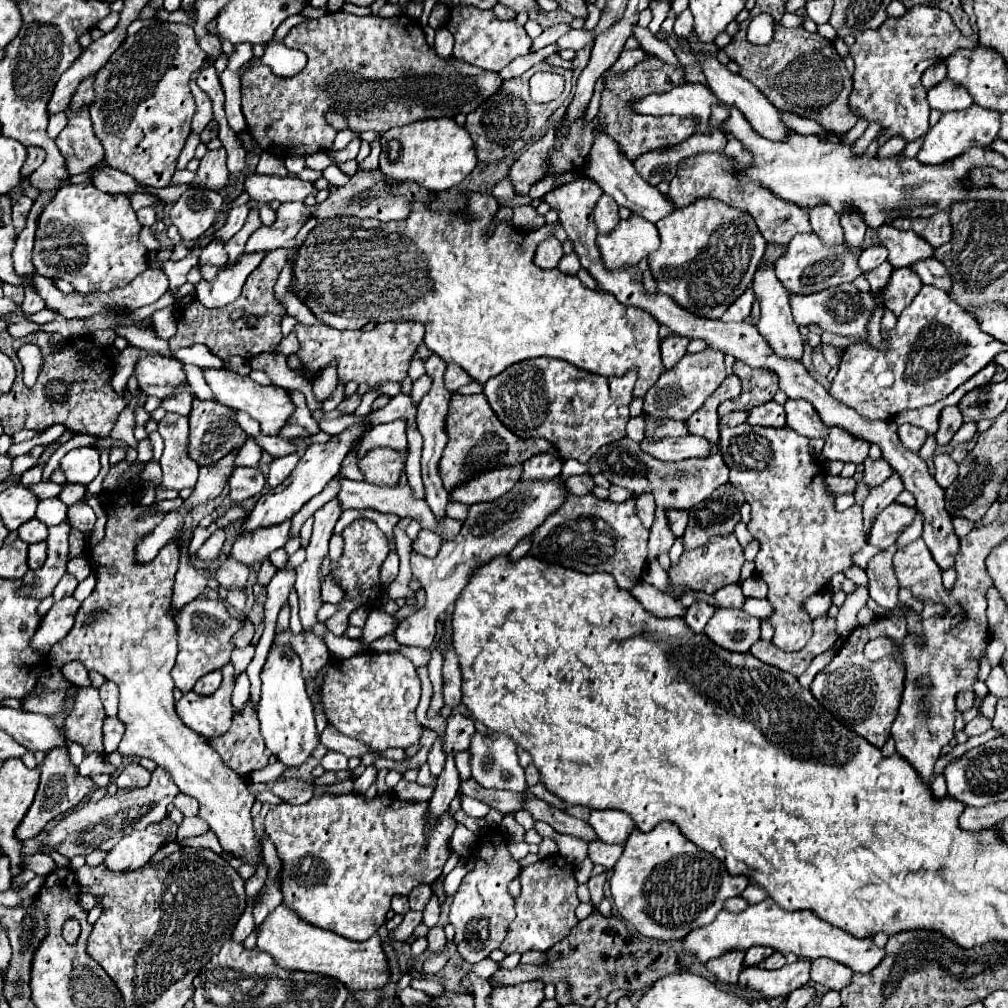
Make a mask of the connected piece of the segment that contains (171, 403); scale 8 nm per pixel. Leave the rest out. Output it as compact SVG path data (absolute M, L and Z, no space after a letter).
M184 391L182 395L170 397L166 401L162 401L162 409L166 409L168 413L178 413L178 415L190 415L192 409L192 397L188 391Z

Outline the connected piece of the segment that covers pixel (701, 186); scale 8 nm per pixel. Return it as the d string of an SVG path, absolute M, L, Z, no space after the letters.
M706 153L682 161L676 177L670 181L670 191L666 193L666 197L672 201L674 207L686 207L694 201L694 197L712 197L730 207L744 209L754 217L762 237L768 243L788 243L798 233L812 233L808 213L802 207L798 207L792 201L776 197L758 181L738 177L736 163L724 157L722 153Z

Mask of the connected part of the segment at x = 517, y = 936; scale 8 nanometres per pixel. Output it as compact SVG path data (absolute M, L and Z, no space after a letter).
M550 855L544 861L536 861L528 865L520 873L522 891L514 897L516 917L506 931L506 939L502 941L500 949L504 953L526 953L526 951L548 951L556 943L560 943L572 927L578 925L574 915L580 899L576 897L576 879L574 879L574 865L564 861L560 855Z

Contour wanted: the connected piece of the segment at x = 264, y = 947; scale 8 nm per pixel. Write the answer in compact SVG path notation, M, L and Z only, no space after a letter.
M278 905L260 925L258 943L260 951L266 951L274 957L280 967L286 969L300 969L310 973L320 973L326 977L338 979L346 989L380 989L390 981L390 967L388 957L382 949L382 941L378 933L374 933L366 941L350 941L338 933L314 927L302 921L292 909L286 905Z

